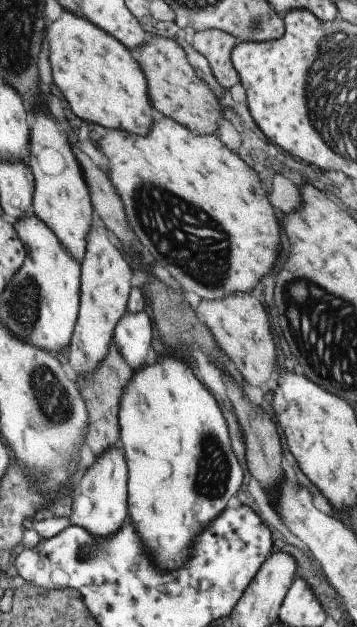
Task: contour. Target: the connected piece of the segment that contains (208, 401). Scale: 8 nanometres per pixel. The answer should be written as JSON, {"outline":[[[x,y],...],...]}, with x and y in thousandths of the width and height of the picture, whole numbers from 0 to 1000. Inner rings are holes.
{"outline":[[[476,561],[468,568],[443,568],[443,573],[426,582],[403,582],[398,592],[381,590],[367,601],[367,608],[347,616],[345,630],[336,635],[333,646],[333,679],[336,679],[336,715],[347,719],[359,746],[359,812],[370,818],[370,831],[387,844],[387,853],[403,860],[415,879],[426,882],[426,888],[437,892],[443,904],[454,911],[476,911],[493,907],[504,901],[515,901],[515,895],[527,892],[532,882],[532,869],[538,860],[560,850],[599,826],[608,826],[633,810],[633,802],[650,796],[650,789],[661,791],[672,777],[678,777],[678,764],[683,754],[678,745],[667,740],[667,732],[644,710],[647,700],[639,695],[639,681],[633,670],[616,657],[608,633],[599,632],[569,611],[549,604],[549,598],[538,593],[532,577],[510,565]]]}

